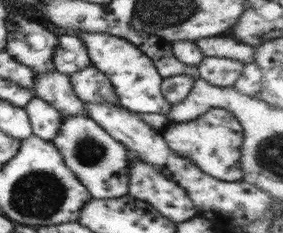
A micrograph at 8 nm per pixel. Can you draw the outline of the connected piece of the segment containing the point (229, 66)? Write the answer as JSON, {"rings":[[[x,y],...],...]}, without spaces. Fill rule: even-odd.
{"rings":[[[204,57],[199,75],[215,87],[233,87],[243,71],[243,63],[236,59]]]}

